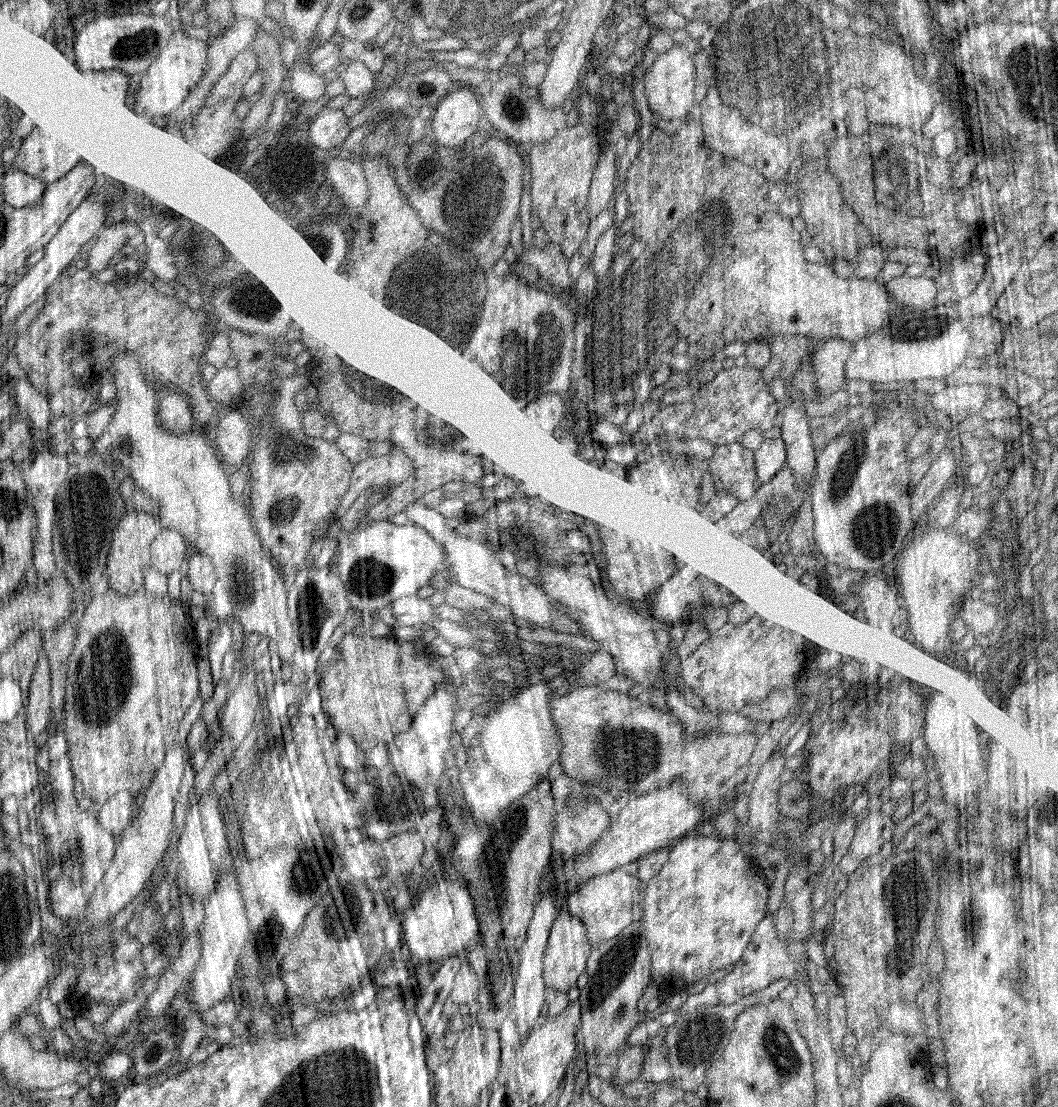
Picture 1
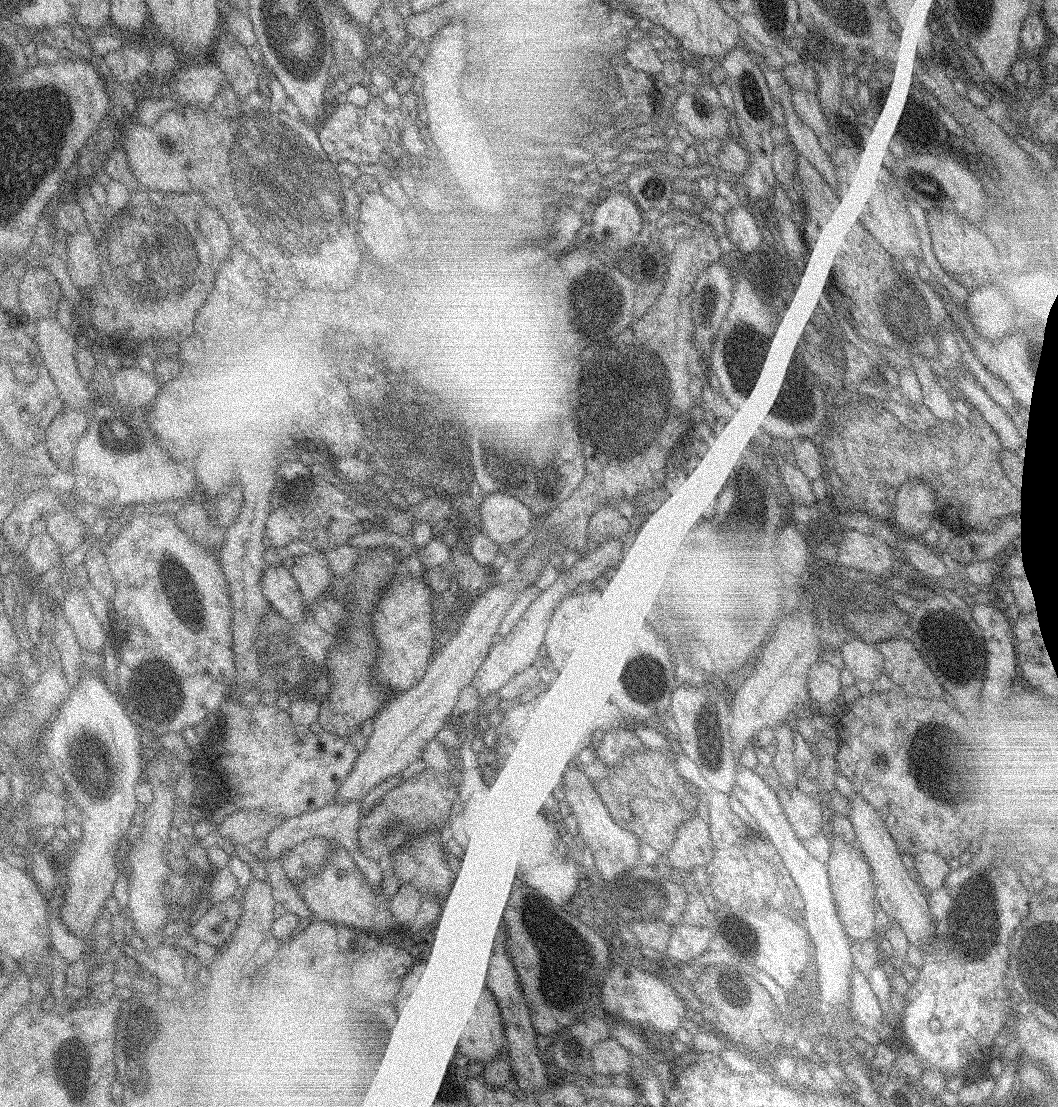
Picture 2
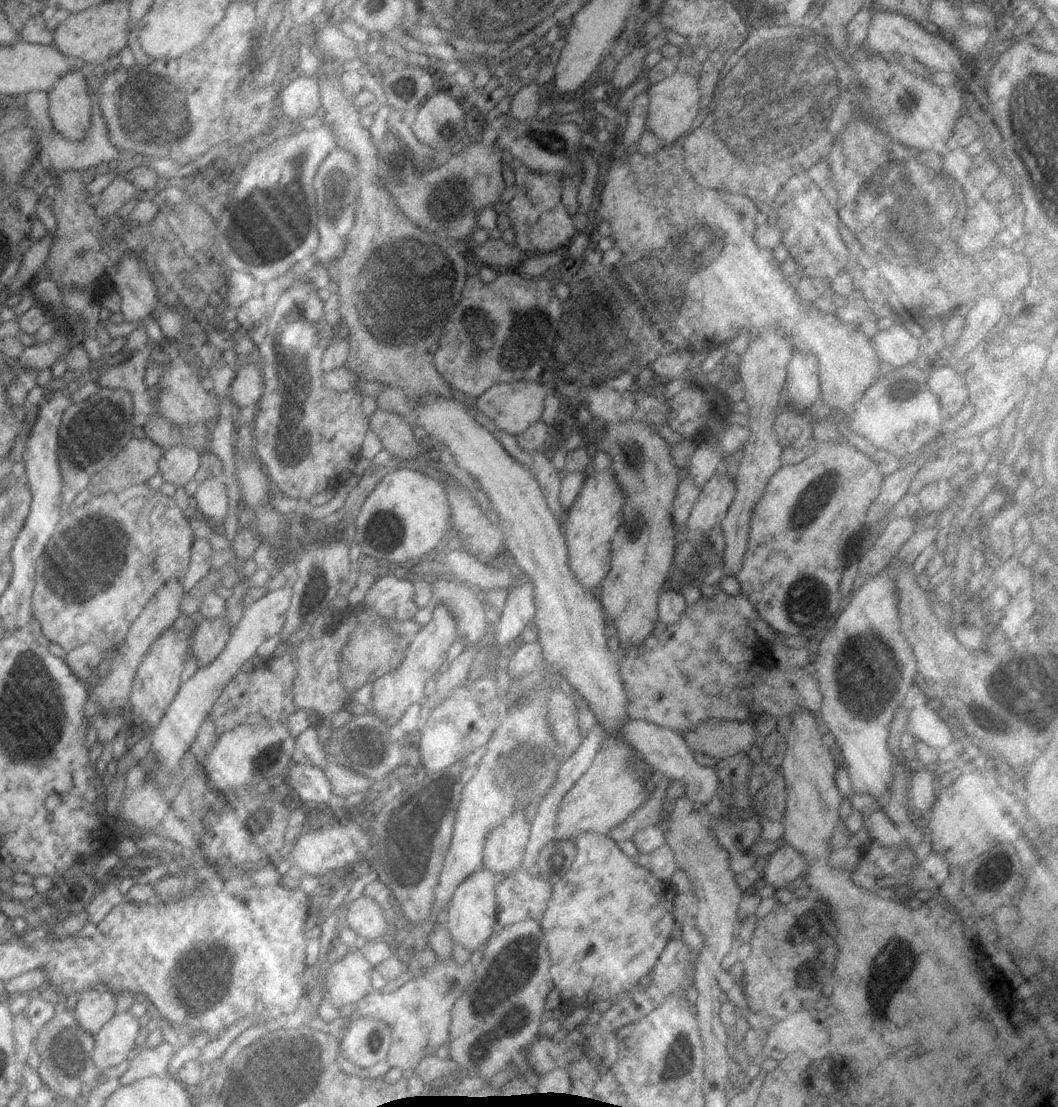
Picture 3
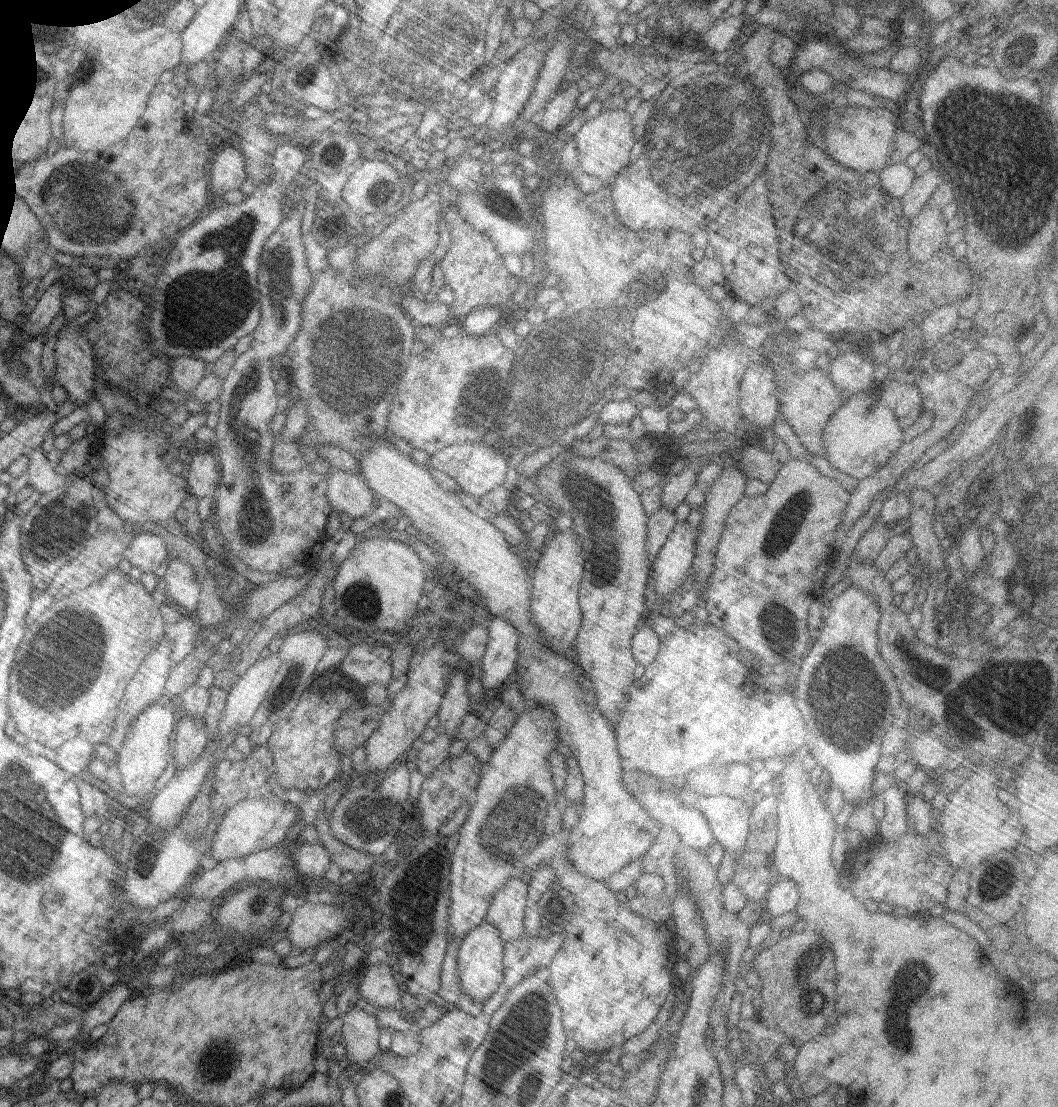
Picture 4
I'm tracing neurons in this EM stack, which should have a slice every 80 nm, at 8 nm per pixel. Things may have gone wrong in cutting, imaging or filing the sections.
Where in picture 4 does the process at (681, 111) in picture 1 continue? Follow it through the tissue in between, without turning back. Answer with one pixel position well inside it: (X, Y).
(602, 146)

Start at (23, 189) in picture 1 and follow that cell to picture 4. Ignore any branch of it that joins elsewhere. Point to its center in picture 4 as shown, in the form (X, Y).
(13, 225)

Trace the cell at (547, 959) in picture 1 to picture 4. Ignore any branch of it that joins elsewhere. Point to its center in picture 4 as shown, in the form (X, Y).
(478, 957)

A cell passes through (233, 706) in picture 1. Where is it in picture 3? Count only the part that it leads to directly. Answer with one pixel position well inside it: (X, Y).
(209, 637)

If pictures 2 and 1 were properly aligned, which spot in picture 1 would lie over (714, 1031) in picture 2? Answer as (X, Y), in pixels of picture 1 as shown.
(376, 965)

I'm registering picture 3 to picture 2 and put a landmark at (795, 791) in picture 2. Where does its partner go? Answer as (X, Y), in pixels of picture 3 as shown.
(224, 608)

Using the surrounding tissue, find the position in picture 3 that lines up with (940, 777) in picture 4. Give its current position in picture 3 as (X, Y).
(951, 762)

